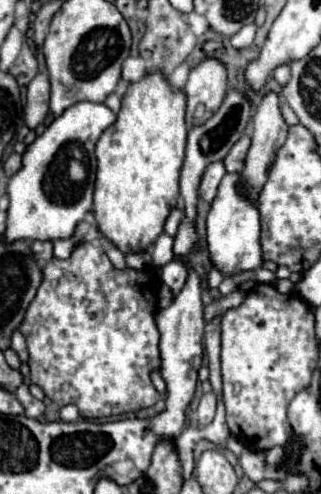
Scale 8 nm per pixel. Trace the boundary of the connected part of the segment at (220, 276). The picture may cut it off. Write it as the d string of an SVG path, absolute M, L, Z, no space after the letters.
M212 267L210 269L210 275L208 275L208 285L210 285L210 297L218 297L218 285L224 281L224 273L218 269L218 267Z

